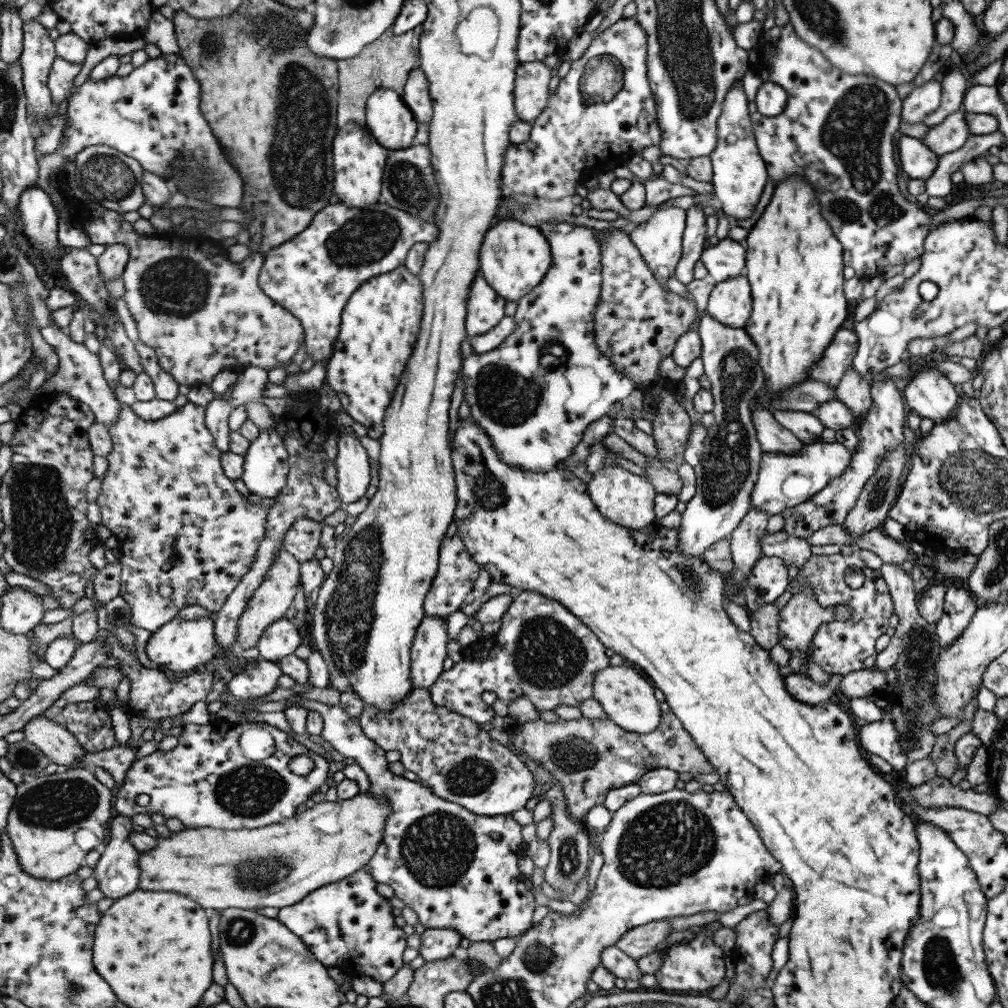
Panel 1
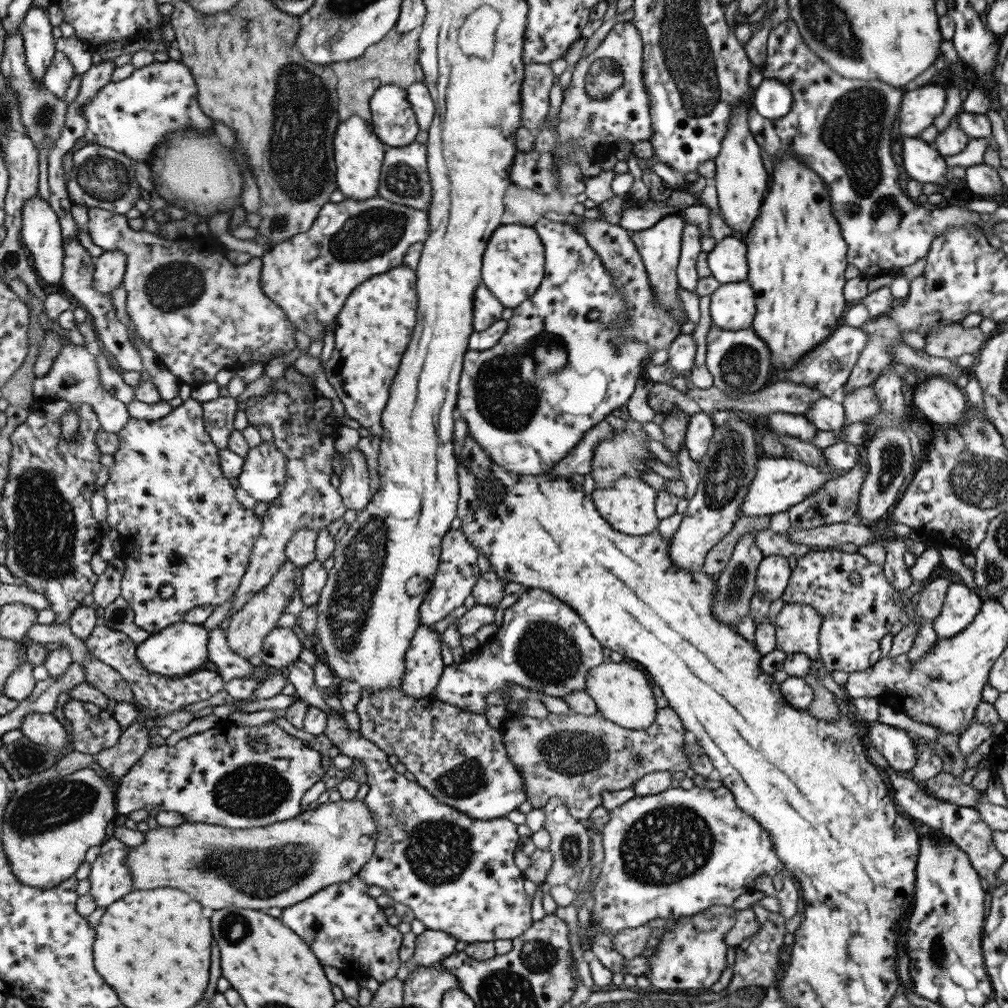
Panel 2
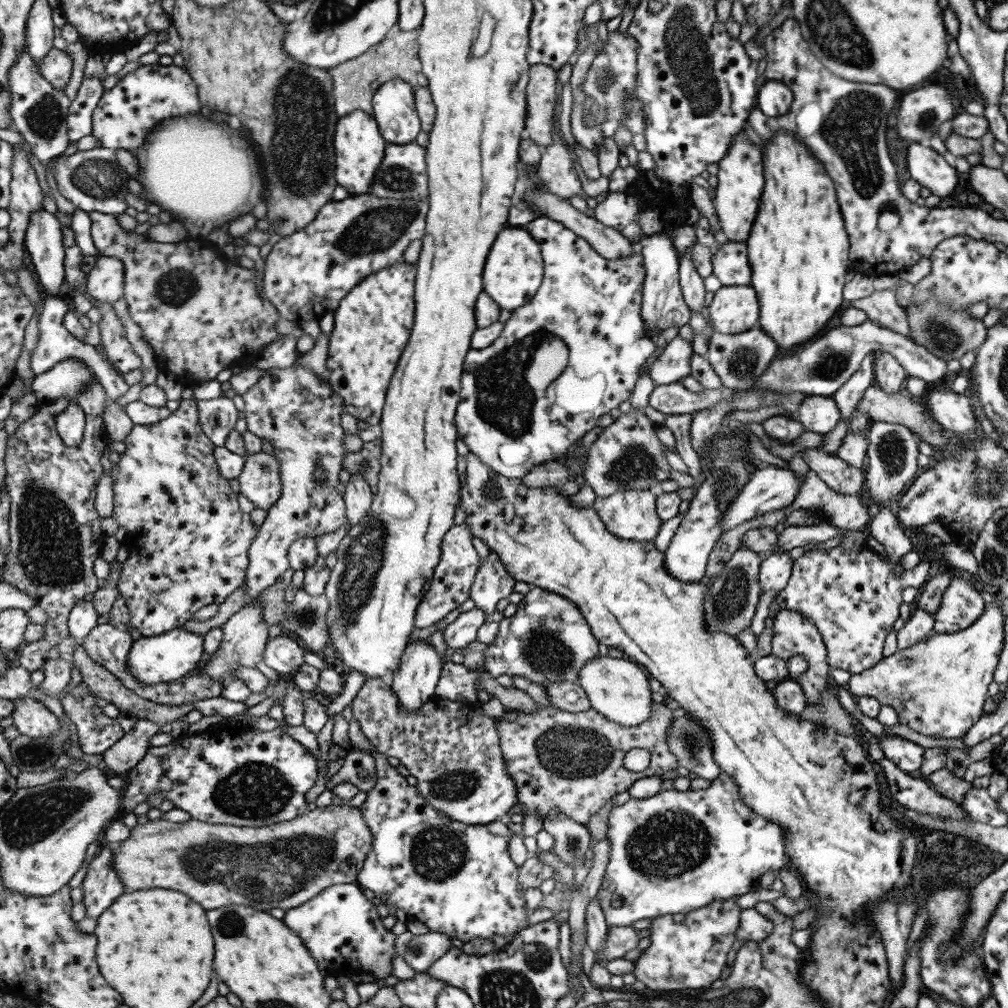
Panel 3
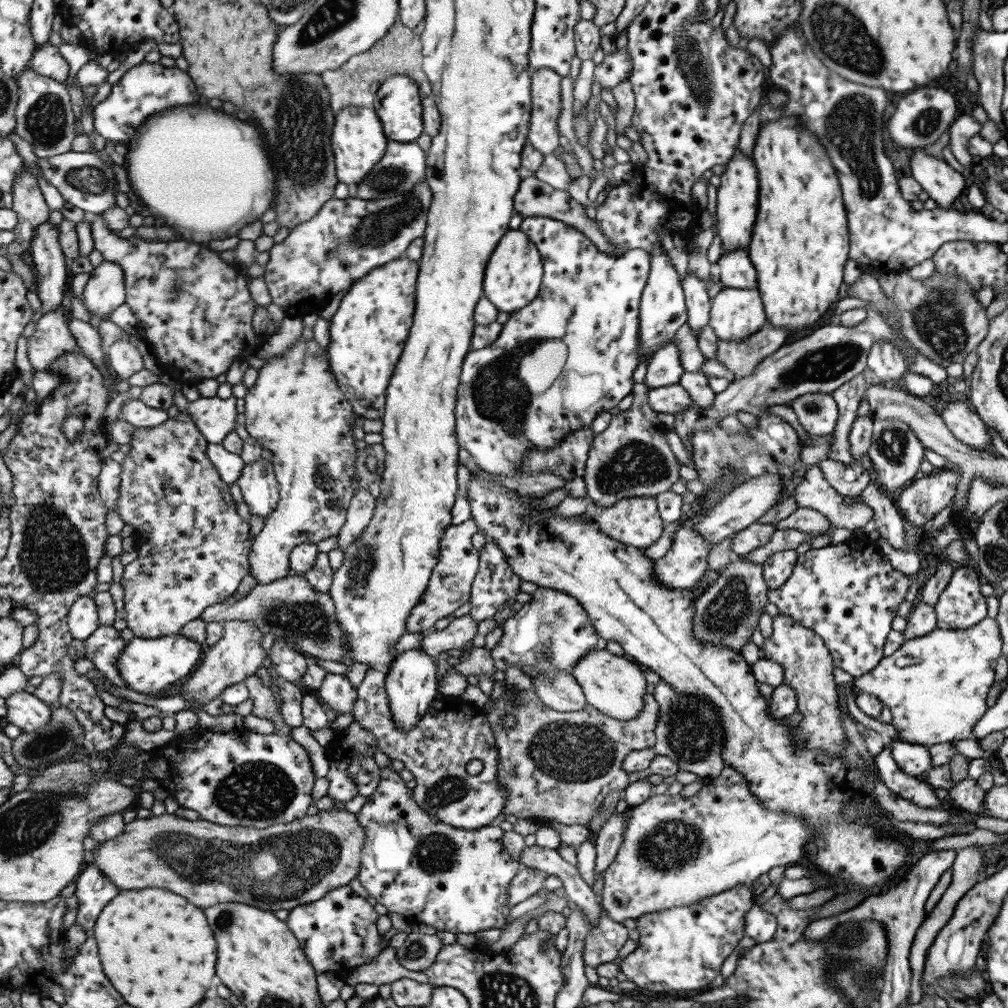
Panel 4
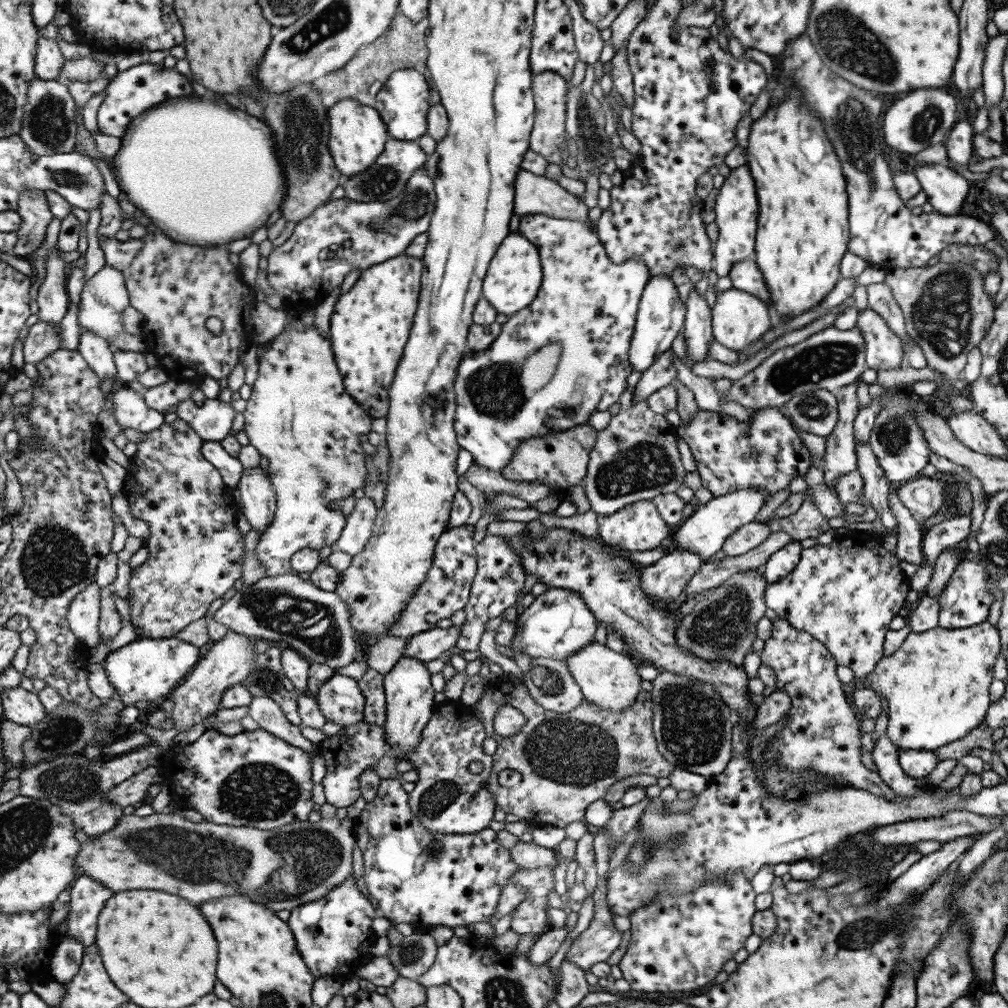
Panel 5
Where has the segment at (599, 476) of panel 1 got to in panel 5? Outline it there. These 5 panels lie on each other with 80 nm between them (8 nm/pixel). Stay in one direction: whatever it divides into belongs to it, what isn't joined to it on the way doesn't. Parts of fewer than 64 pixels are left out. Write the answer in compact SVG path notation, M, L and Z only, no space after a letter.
M638 500L619 507L613 514L596 515L598 535L608 545L629 552L643 552L653 550L661 544L661 540L669 534L669 526L659 516L654 504L650 500Z

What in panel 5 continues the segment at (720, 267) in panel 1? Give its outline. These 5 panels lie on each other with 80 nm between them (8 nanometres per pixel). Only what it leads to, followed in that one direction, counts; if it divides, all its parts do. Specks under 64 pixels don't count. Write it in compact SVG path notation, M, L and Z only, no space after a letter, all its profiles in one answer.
M753 260L733 261L731 270L727 274L731 281L731 287L761 299L768 308L772 308L772 302L768 297L769 291L765 287L765 281L757 269Z

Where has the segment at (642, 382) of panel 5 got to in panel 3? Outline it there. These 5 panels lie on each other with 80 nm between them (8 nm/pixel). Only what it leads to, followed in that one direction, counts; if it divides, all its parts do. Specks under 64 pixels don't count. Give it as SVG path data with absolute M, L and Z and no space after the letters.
M676 335L661 354L653 358L647 374L655 385L678 382L689 375L691 355L692 346L685 338Z

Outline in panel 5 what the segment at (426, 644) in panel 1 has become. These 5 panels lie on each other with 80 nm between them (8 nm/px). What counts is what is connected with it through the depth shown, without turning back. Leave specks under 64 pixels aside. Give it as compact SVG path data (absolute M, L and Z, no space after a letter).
M401 655L384 675L383 698L387 701L387 717L383 726L383 740L388 747L387 753L395 758L396 763L409 760L432 718L434 692L429 676L424 662L407 655Z

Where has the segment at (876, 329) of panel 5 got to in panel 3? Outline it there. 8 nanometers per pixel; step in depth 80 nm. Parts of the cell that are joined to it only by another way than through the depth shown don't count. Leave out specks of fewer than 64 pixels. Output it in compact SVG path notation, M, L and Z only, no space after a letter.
M877 351L873 359L873 376L876 388L880 388L885 394L895 394L899 392L901 382L907 377L906 372L900 365L887 353Z

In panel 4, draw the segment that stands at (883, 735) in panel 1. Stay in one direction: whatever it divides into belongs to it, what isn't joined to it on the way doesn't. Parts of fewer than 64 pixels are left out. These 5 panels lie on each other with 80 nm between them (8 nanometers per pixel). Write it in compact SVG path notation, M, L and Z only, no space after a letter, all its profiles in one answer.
M889 742L891 757L899 769L912 777L927 772L931 768L931 759L927 747L905 742Z

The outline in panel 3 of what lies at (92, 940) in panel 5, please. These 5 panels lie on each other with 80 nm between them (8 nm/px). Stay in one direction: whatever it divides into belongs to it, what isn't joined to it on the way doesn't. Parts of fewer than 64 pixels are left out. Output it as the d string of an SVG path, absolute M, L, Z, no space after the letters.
M106 843L100 854L91 862L81 883L83 888L83 902L87 908L85 917L99 918L111 904L123 896L128 889L124 880L115 870L115 843Z

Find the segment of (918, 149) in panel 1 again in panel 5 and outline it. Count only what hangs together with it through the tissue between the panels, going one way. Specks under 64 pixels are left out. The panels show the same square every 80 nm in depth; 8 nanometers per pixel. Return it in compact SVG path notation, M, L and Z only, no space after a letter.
M915 164L913 173L933 212L949 217L962 214L961 206L969 184L961 174L941 164Z

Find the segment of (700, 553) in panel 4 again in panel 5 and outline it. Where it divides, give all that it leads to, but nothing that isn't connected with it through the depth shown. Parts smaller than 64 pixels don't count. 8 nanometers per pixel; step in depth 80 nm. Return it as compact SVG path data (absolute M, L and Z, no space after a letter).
M673 549L640 570L641 588L656 603L667 603L682 597L684 586L691 580L702 558L694 552Z

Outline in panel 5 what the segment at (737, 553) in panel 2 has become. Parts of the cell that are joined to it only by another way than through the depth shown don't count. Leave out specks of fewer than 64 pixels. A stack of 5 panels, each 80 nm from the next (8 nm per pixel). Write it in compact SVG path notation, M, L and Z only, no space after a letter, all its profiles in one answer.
M737 571L711 589L711 594L695 603L689 614L682 618L675 631L676 643L703 660L727 660L732 666L741 665L756 637L757 620L766 608L763 595L767 584L759 571Z

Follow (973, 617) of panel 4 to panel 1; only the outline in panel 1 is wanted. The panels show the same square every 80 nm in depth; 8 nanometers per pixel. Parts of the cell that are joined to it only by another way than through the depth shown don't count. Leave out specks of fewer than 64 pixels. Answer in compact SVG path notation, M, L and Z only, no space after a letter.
M957 587L946 589L942 615L933 625L940 648L946 648L959 638L978 606L969 592Z

